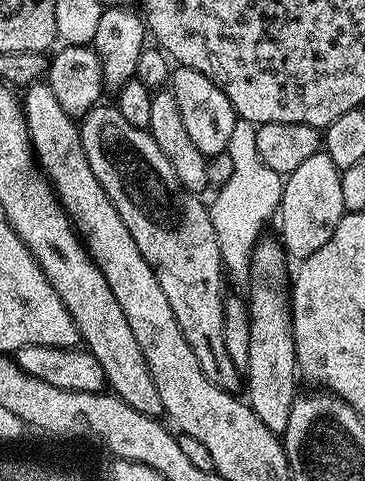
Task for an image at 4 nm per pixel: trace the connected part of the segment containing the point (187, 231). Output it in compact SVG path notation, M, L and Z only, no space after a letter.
M99 102L95 104L94 109L88 115L81 117L80 120L84 154L88 154L88 166L92 166L92 174L96 174L96 178L100 182L100 186L104 186L104 190L108 194L112 206L116 206L120 218L124 218L124 226L128 226L128 234L132 234L132 242L136 242L136 247L140 250L140 254L144 254L148 266L152 266L152 274L156 274L156 282L160 282L160 286L164 290L164 295L168 298L168 306L172 306L172 314L176 314L176 322L180 326L180 330L184 334L188 346L192 346L192 354L196 354L196 362L200 362L200 370L204 370L204 374L208 374L210 381L216 386L220 386L225 392L237 393L240 388L240 374L236 370L235 363L232 362L231 355L228 354L224 340L226 304L224 293L222 294L224 269L222 267L220 246L216 238L216 230L212 226L210 209L205 203L202 205L203 197L201 195L188 191L180 182L180 178L176 178L176 170L172 170L172 162L168 162L168 158L164 158L164 150L160 150L160 146L156 146L156 142L150 137L149 131L140 126L132 126L132 122L128 122L128 118L124 118L124 114L120 114L120 110L113 103L106 103Z

